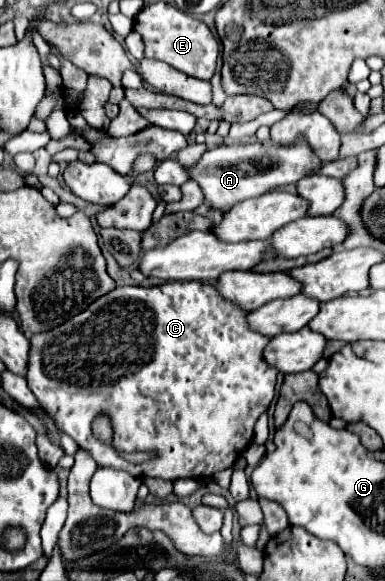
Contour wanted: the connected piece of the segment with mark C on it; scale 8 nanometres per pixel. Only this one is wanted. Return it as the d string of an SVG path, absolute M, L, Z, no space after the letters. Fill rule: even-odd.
M171 281L171 283L157 285L157 287L133 287L133 285L115 287L111 293L99 297L85 311L67 319L63 325L55 327L53 331L39 333L39 335L31 337L31 353L29 353L29 367L27 367L25 379L29 383L29 389L37 397L39 405L53 419L57 429L61 433L69 435L79 447L85 447L85 451L89 451L89 455L93 455L93 459L97 461L99 467L123 469L123 471L129 471L133 477L161 477L165 481L191 477L191 479L203 481L203 479L209 479L223 469L233 467L237 457L243 453L243 449L253 439L253 425L267 411L267 407L269 407L269 403L273 401L273 395L275 395L277 371L261 359L261 351L269 343L269 337L251 331L247 327L245 315L247 315L247 311L227 303L215 291L215 287L211 283L203 283L203 281ZM99 415L109 417L109 423L111 423L111 429L113 429L109 443L101 441L93 433L93 421ZM137 451L151 451L151 453L155 453L155 457L147 459L143 463L131 463L123 457L125 453L137 453Z

